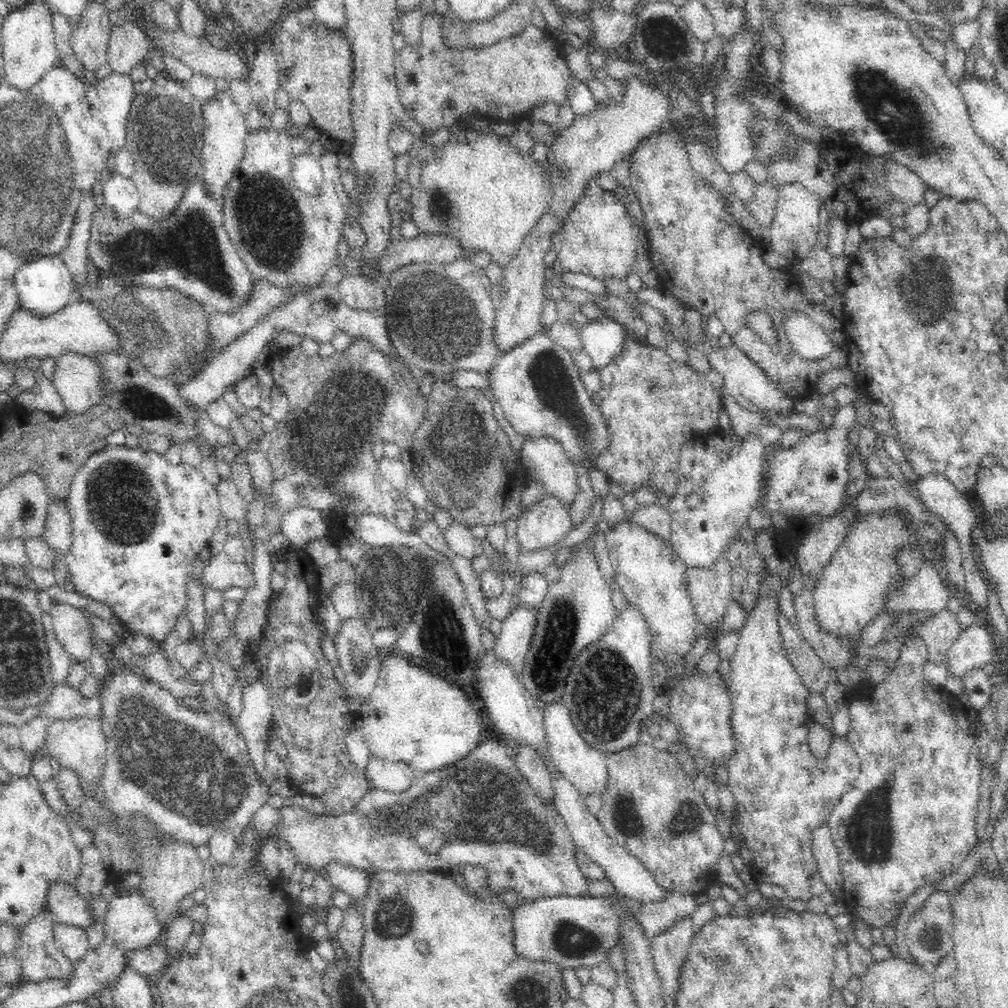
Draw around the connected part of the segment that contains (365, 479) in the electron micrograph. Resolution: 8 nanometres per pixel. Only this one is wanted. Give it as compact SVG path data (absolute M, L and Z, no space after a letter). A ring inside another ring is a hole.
M364 337L355 338L353 343L344 350L343 353L332 353L329 357L306 356L301 351L300 346L273 349L271 352L269 371L273 374L275 379L275 386L280 387L281 391L287 396L291 410L286 415L286 420L282 423L276 424L272 432L265 433L262 436L262 440L258 442L258 448L262 451L262 454L268 459L270 472L272 474L272 480L287 480L291 482L299 490L303 487L308 487L308 490L316 490L316 494L328 494L328 498L332 498L332 506L324 506L324 518L328 525L325 527L325 533L328 540L334 544L344 544L344 534L348 530L348 521L351 519L356 520L360 515L380 515L386 518L393 526L404 532L410 532L414 530L414 520L416 520L417 508L409 501L409 498L405 493L397 491L386 479L381 475L381 470L378 466L378 460L375 459L373 453L370 450L370 444L378 438L382 438L382 441L389 441L396 444L400 450L408 451L413 446L413 440L415 438L416 430L422 424L426 410L427 399L420 394L420 388L418 388L417 377L414 373L409 372L404 364L401 364L400 360L394 360L390 358L383 351L378 350L376 346Z

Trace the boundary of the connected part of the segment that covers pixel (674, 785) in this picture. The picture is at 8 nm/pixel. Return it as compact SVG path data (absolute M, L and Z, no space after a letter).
M641 742L636 743L633 747L624 747L624 750L614 753L605 753L606 766L608 769L608 780L604 786L604 792L601 794L602 806L597 814L597 821L602 825L602 829L608 837L616 841L616 844L632 856L640 859L642 865L654 876L656 883L664 889L678 894L688 894L698 896L705 893L710 886L716 881L716 866L720 857L726 854L724 850L725 841L720 836L720 832L716 829L716 820L714 819L714 808L710 794L702 794L694 787L694 777L687 773L682 767L676 755L672 755L670 751L660 751L654 745L644 745Z

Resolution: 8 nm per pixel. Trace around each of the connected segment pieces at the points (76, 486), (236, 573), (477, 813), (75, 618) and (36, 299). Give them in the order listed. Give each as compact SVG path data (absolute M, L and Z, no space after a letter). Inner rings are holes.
M107 445L91 458L88 458L84 466L78 470L78 473L72 479L67 501L69 513L72 515L72 525L74 526L74 542L64 558L66 568L73 578L75 590L84 597L108 604L113 610L115 620L126 631L140 632L155 641L163 641L175 629L180 612L187 606L186 580L188 580L188 574L192 572L192 562L199 552L208 546L214 531L218 527L218 522L223 519L217 488L204 479L199 469L183 463L178 464L178 466L171 466L162 453L150 450L142 451L140 448Z
M221 550L211 552L202 572L202 582L212 590L225 591L232 586L248 589L254 586L253 569L247 563L234 563Z
M486 736L484 740L474 749L467 757L456 761L452 766L441 768L432 772L417 772L412 786L404 792L396 793L394 791L368 789L366 794L360 799L360 802L352 809L352 812L341 814L337 817L328 815L314 815L308 811L300 808L300 806L292 805L290 807L284 806L279 808L280 819L269 830L268 836L263 840L256 856L261 865L262 874L266 878L275 882L280 879L280 860L279 855L283 849L288 849L292 853L297 864L302 865L305 869L323 870L332 860L340 862L344 866L350 866L358 870L364 870L370 873L376 872L392 872L392 873L446 873L455 876L459 872L458 865L473 865L476 867L483 867L488 872L487 890L491 895L495 895L502 891L513 890L518 896L522 897L523 901L536 902L542 898L588 898L590 897L590 890L588 890L588 876L584 875L584 871L580 870L578 856L582 853L578 843L572 836L572 831L568 830L567 823L563 816L559 813L558 806L556 806L556 797L548 798L548 802L544 802L543 798L539 798L539 794L532 788L531 782L524 778L515 765L512 753L509 747L503 746L499 743L497 738Z
M54 603L50 609L53 626L64 651L72 662L86 662L95 644L92 622L88 614L68 603Z
M42 254L19 267L14 275L14 289L22 308L38 315L54 314L73 301L73 276L60 255Z

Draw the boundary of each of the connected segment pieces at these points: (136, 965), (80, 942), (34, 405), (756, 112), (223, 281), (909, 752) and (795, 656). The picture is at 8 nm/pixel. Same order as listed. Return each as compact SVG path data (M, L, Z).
M152 944L141 950L124 953L124 958L127 965L139 975L153 980L167 966L168 953L159 944Z
M55 921L53 938L59 954L63 954L70 962L76 964L91 951L84 929L69 926L67 923Z
M38 373L37 382L31 390L22 391L17 397L15 404L22 406L25 411L43 411L55 417L61 417L66 413L65 407L61 403L54 390L53 382L44 375Z
M754 107L752 118L745 127L752 135L753 159L758 160L764 166L770 166L772 161L793 158L800 160L800 154L804 152L804 146L808 146L800 134L794 133L792 127L786 126L784 122L766 118L760 109Z
M198 174L189 184L176 210L168 216L154 217L137 210L127 220L104 219L102 210L95 209L88 241L89 258L100 271L115 271L124 282L143 283L144 286L171 288L196 298L211 312L224 316L235 313L254 297L256 279L240 258L224 226L222 200L212 195L206 178Z
M922 638L906 639L901 647L899 658L895 662L895 667L888 672L882 682L874 685L874 692L870 692L866 698L850 702L851 723L850 730L845 734L845 737L850 741L853 752L856 752L856 756L860 759L860 772L855 778L853 787L840 798L826 822L831 828L833 841L838 849L838 858L842 868L843 893L848 894L850 892L852 902L854 902L854 911L875 932L880 929L882 924L888 925L892 918L899 916L906 898L912 896L920 886L936 885L951 875L952 872L957 871L978 842L975 828L976 818L978 818L978 802L980 802L980 782L982 782L980 770L982 770L982 764L980 764L977 749L973 745L972 737L970 737L964 708L962 708L962 712L960 712L960 708L956 710L955 697L946 692L938 692L937 689L929 686L924 679L923 668L927 663L927 658L928 649Z
M782 612L779 614L779 625L784 650L804 686L811 692L827 693L828 683L834 680L834 671L825 666L813 646L800 634L797 625L790 623Z

